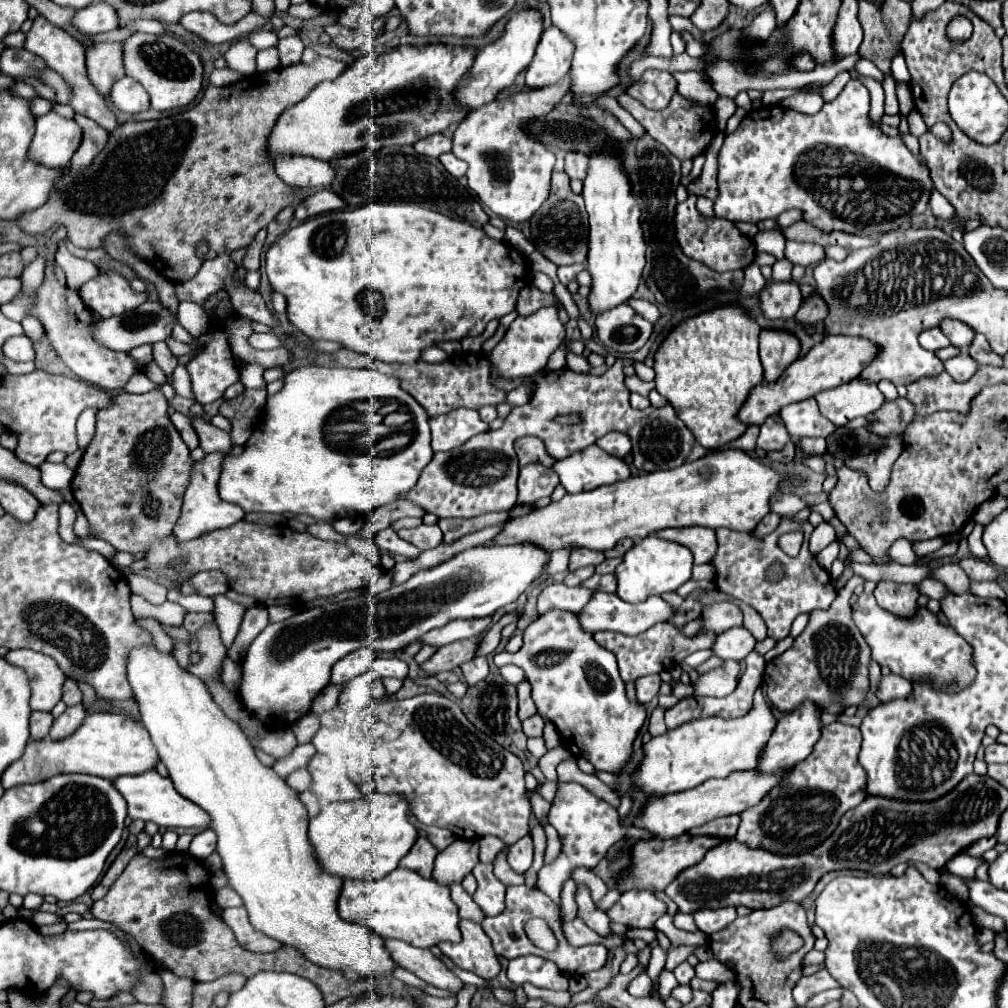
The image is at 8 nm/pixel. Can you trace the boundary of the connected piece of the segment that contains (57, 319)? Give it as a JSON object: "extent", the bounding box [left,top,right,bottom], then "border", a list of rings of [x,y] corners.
{"extent":[1,263,135,391],"border":[[[47,263],[45,267],[45,279],[43,285],[37,289],[33,297],[25,297],[19,293],[17,299],[3,303],[1,313],[13,321],[21,321],[27,311],[31,311],[45,327],[47,337],[51,345],[55,347],[57,355],[63,359],[63,363],[85,383],[109,389],[109,391],[119,391],[123,385],[129,381],[129,377],[135,373],[135,361],[127,353],[117,353],[111,349],[103,349],[97,345],[91,337],[91,327],[95,325],[95,317],[89,307],[85,307],[81,295],[69,287],[61,287],[55,279],[53,273],[53,263]]]}

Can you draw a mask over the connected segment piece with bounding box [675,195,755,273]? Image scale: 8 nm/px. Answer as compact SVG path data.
M689 195L687 201L677 205L677 215L675 215L675 235L677 241L683 249L683 253L691 259L697 259L705 263L707 267L723 273L723 271L735 271L735 269L745 269L747 265L753 263L755 259L755 245L753 241L743 235L735 223L717 217L699 217L699 211L695 207L695 195Z

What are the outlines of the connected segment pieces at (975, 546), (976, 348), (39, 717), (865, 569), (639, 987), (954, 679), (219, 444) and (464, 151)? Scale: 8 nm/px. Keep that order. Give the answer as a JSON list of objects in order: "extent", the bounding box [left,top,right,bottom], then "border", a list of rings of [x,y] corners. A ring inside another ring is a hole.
[{"extent":[967,523,987,557],"border":[[[975,523],[975,527],[973,527],[973,531],[971,531],[971,535],[967,537],[967,541],[969,541],[969,549],[971,549],[971,553],[975,555],[975,557],[987,557],[987,553],[985,553],[985,545],[983,545],[983,541],[981,541],[981,535],[983,535],[983,525],[979,525],[979,523]]]},{"extent":[969,335,1003,367],"border":[[[975,335],[971,347],[969,347],[969,355],[981,363],[981,365],[997,365],[997,367],[1003,367],[1003,355],[999,353],[993,353],[991,345],[985,341],[983,335]]]},{"extent":[29,711,53,741],"border":[[[33,711],[31,715],[31,723],[29,723],[29,729],[31,729],[31,739],[33,741],[41,741],[47,737],[49,729],[53,725],[53,715],[51,713],[43,713],[43,711]]]},{"extent":[847,561,931,584],"border":[[[849,561],[847,565],[853,569],[855,575],[874,582],[893,581],[918,584],[928,578],[931,572],[929,565],[901,565],[896,562],[892,562],[889,565],[865,565],[865,563]]]},{"extent":[628,973,649,996],"border":[[[641,973],[639,977],[635,977],[628,986],[628,992],[633,996],[645,996],[649,995],[649,975],[647,973]]]},{"extent":[853,593,977,693],"border":[[[861,593],[853,605],[853,621],[857,623],[865,641],[869,643],[873,661],[881,667],[889,667],[891,673],[901,675],[911,683],[931,683],[937,691],[959,693],[961,689],[967,689],[973,683],[973,677],[977,675],[977,669],[973,669],[973,647],[965,639],[961,639],[953,627],[943,625],[939,617],[931,613],[927,607],[917,607],[913,617],[893,617],[893,613],[877,605],[873,595]]]},{"extent":[193,419,233,453],"border":[[[193,419],[193,427],[199,435],[199,445],[205,453],[229,453],[233,449],[233,441],[227,431],[221,431],[203,419]]]},{"extent":[453,85,569,223],"border":[[[551,85],[517,93],[507,99],[495,99],[471,111],[455,129],[453,153],[469,163],[469,187],[479,195],[481,203],[489,207],[495,215],[513,223],[525,223],[549,197],[555,155],[545,145],[527,137],[521,125],[531,117],[541,117],[549,113],[555,103],[561,101],[567,89],[569,87]]]}]

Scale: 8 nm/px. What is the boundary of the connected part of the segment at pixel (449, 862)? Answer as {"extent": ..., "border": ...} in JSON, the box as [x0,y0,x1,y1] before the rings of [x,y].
{"extent":[433,839,479,885],"border":[[[455,839],[449,847],[439,851],[435,861],[433,879],[441,885],[461,881],[479,863],[479,841],[477,839]]]}

